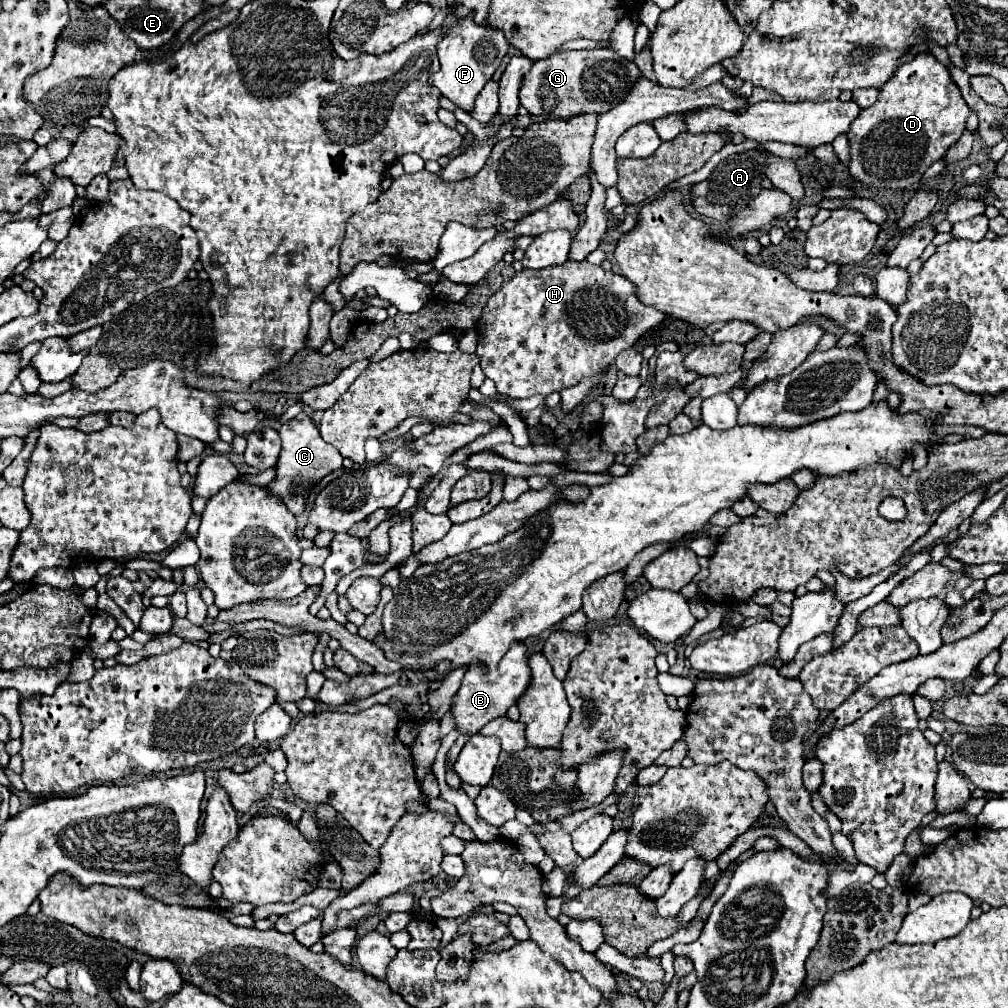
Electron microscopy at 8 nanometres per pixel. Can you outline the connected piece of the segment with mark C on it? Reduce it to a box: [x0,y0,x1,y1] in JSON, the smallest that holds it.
[267,412,343,516]

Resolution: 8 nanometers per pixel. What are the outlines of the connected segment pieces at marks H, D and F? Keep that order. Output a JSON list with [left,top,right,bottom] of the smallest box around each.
[[477,260,667,398],[847,54,969,188],[429,6,509,112]]

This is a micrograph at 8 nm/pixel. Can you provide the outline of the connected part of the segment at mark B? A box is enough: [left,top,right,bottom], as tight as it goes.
[451,642,531,734]

